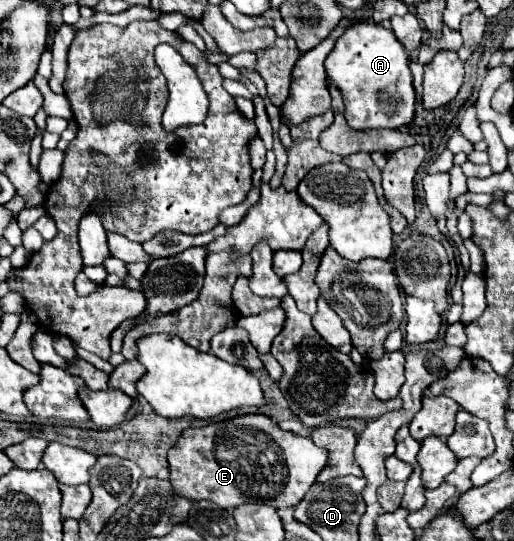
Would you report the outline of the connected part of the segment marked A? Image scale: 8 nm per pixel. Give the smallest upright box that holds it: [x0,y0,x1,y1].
[325,20,415,128]

